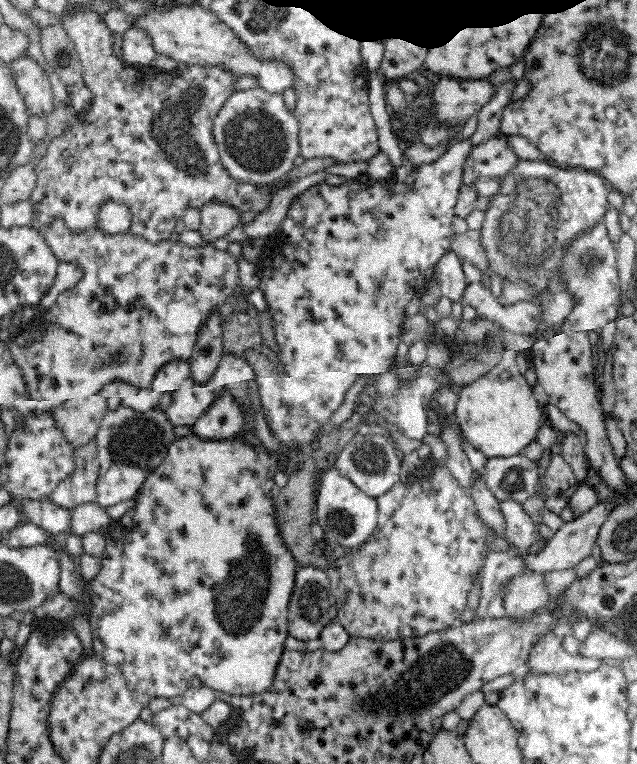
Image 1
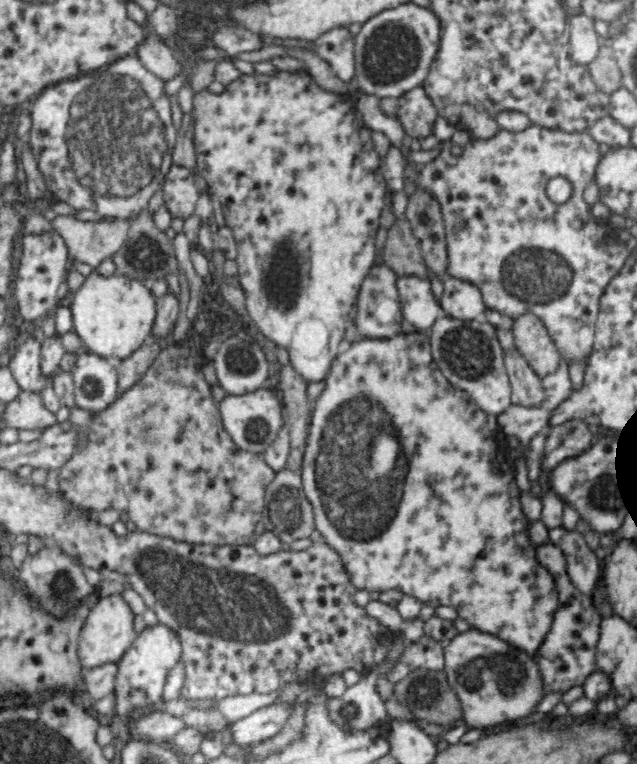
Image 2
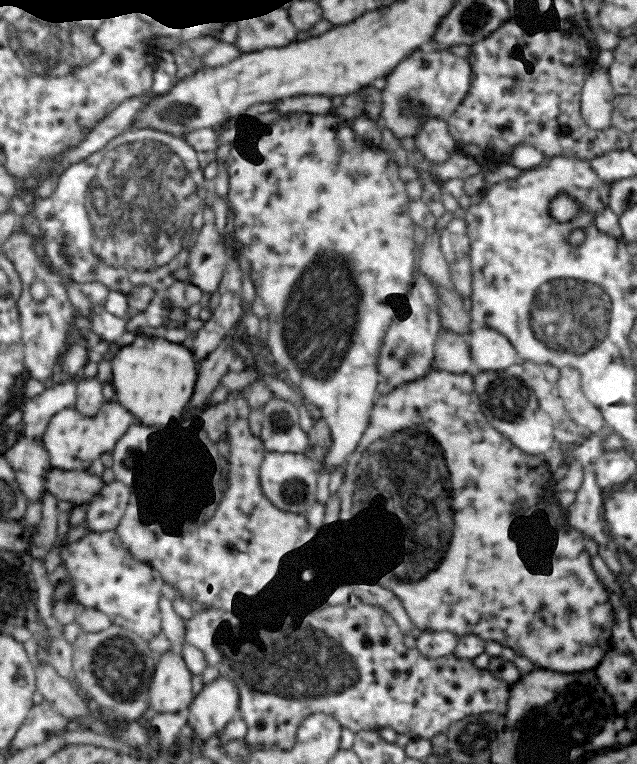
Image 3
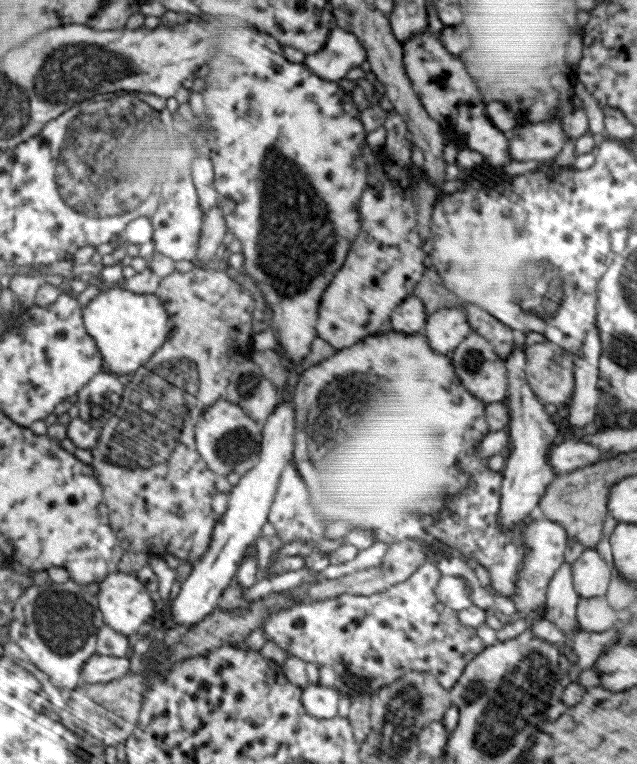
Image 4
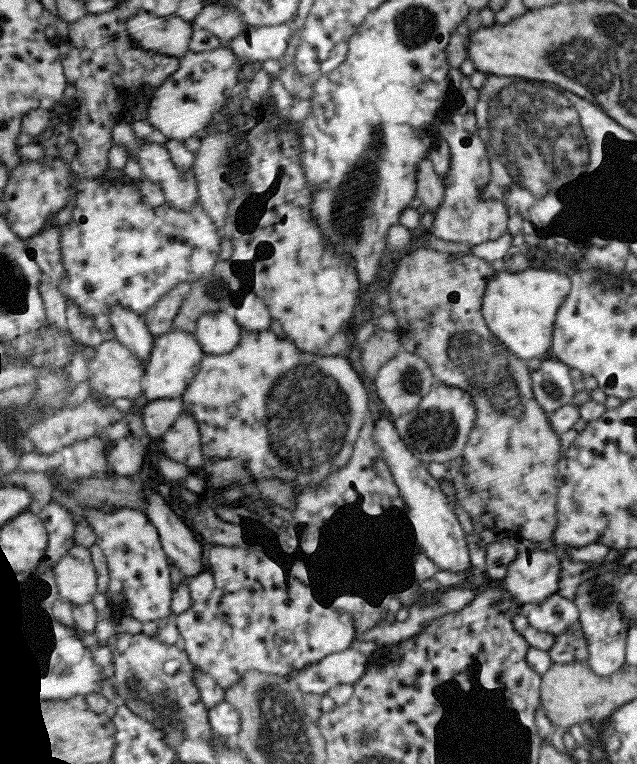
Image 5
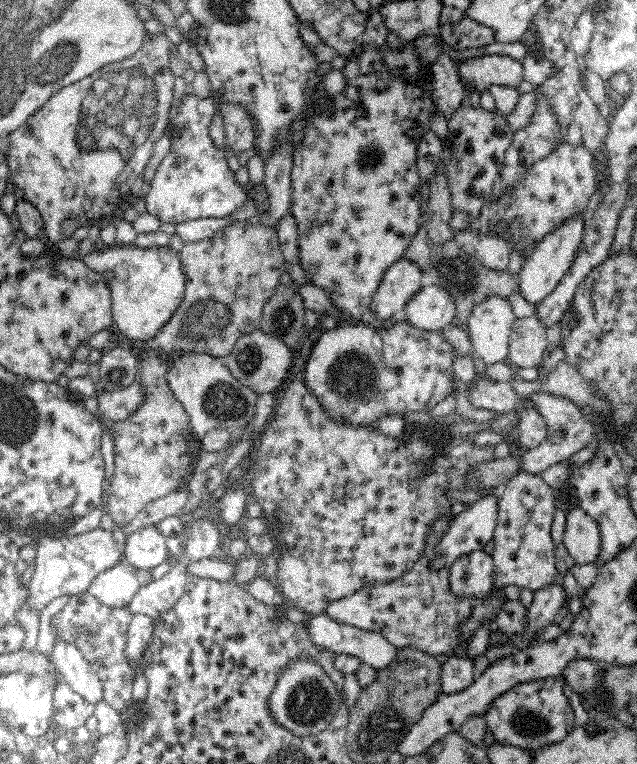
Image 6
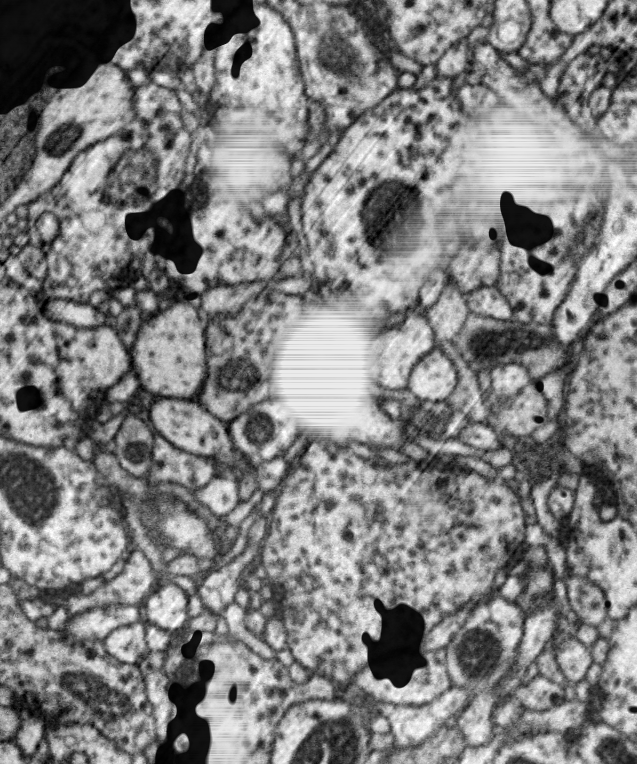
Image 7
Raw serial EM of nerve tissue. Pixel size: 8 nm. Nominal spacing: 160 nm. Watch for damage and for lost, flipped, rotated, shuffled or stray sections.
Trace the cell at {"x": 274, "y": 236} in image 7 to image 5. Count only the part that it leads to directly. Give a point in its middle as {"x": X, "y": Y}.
{"x": 462, "y": 218}

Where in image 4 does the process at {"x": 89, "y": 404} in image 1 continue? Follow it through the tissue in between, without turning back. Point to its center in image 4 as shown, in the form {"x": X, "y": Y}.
{"x": 551, "y": 372}

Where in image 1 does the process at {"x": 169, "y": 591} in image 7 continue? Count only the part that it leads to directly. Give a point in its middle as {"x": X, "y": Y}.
{"x": 489, "y": 738}

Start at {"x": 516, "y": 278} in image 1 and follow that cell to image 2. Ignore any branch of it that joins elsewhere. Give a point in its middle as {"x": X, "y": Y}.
{"x": 102, "y": 141}

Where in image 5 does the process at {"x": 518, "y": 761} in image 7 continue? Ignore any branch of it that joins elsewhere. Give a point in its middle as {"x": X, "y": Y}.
{"x": 139, "y": 749}

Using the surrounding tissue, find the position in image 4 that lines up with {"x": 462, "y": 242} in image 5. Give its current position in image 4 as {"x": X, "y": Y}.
{"x": 190, "y": 260}

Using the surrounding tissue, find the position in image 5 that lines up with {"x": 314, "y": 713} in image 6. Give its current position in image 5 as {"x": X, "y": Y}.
{"x": 358, "y": 743}

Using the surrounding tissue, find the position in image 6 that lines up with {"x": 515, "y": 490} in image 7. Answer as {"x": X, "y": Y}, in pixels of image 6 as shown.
{"x": 500, "y": 426}

